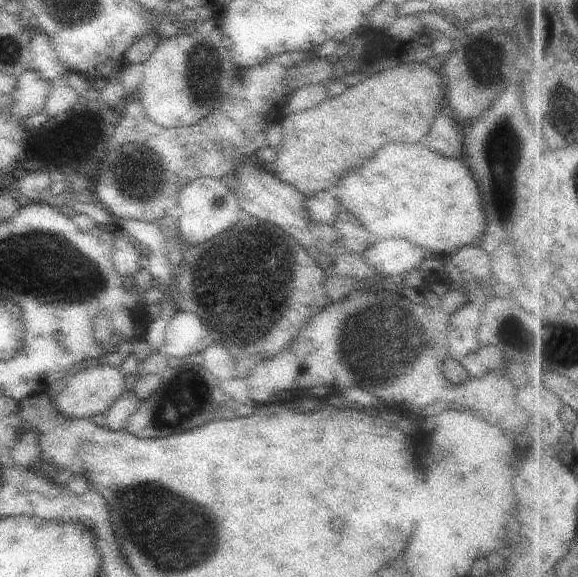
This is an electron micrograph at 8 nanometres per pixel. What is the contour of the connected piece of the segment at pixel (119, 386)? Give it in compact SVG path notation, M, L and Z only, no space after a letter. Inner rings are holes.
M94 361L88 368L82 368L76 374L68 375L65 380L68 382L66 388L53 398L59 414L72 419L92 419L95 415L105 415L110 411L116 400L124 394L130 378L124 376L118 367L114 368Z

